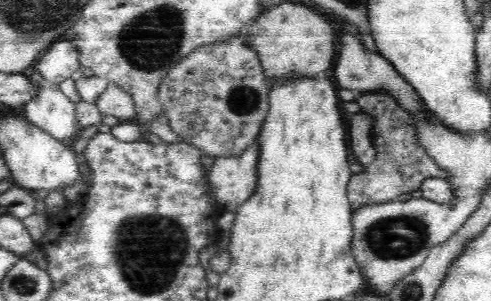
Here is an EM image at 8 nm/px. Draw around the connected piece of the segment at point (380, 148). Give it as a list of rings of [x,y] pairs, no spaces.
[[[362,92],[362,96],[356,102],[360,111],[373,117],[372,141],[377,157],[362,174],[356,174],[351,185],[347,187],[353,212],[368,205],[396,200],[403,194],[420,191],[421,184],[428,177],[436,176],[445,181],[448,179],[448,174],[436,165],[434,159],[430,158],[420,145],[411,113],[398,106],[392,96],[386,93]]]

